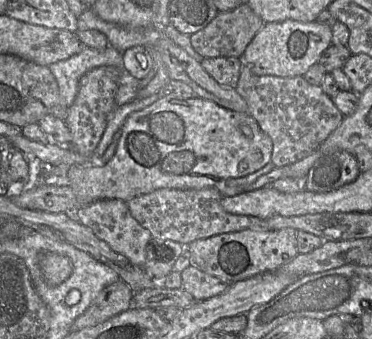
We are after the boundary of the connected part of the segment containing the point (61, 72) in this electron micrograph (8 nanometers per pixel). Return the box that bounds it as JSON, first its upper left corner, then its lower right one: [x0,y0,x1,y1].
[48,46,129,107]

